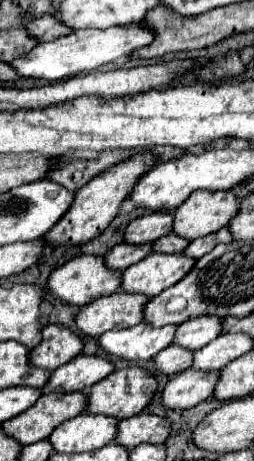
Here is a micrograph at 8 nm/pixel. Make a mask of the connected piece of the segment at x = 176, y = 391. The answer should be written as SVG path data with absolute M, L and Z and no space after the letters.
M188 368L170 378L162 392L162 404L172 410L184 410L210 400L218 378L220 370Z

